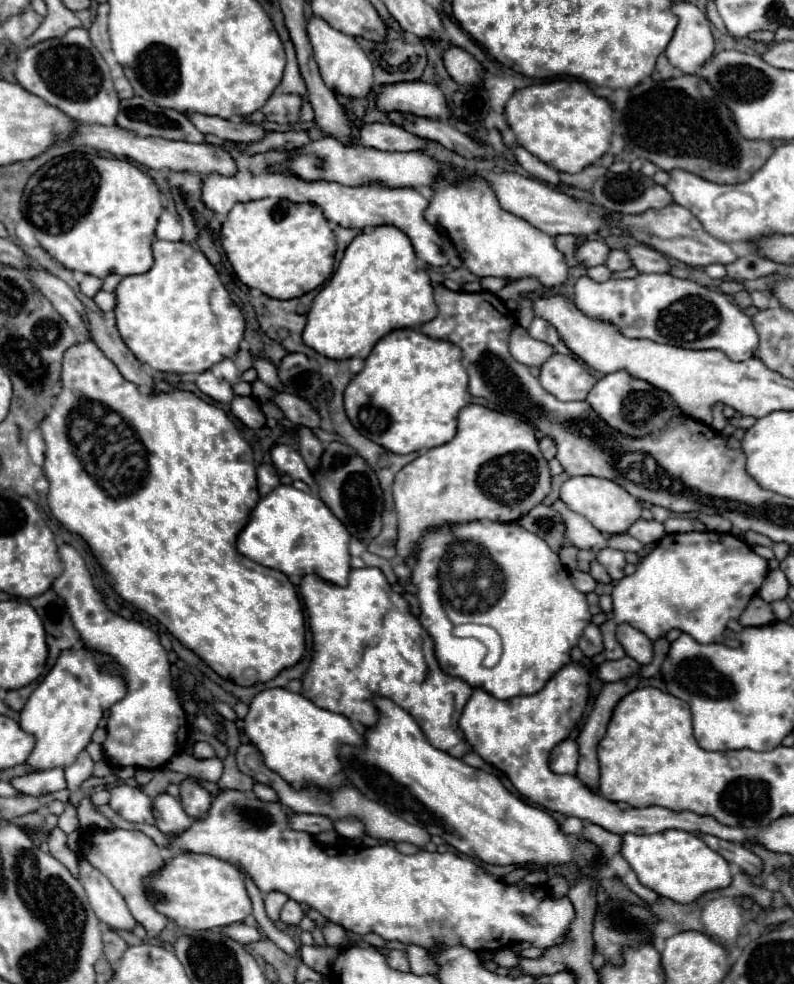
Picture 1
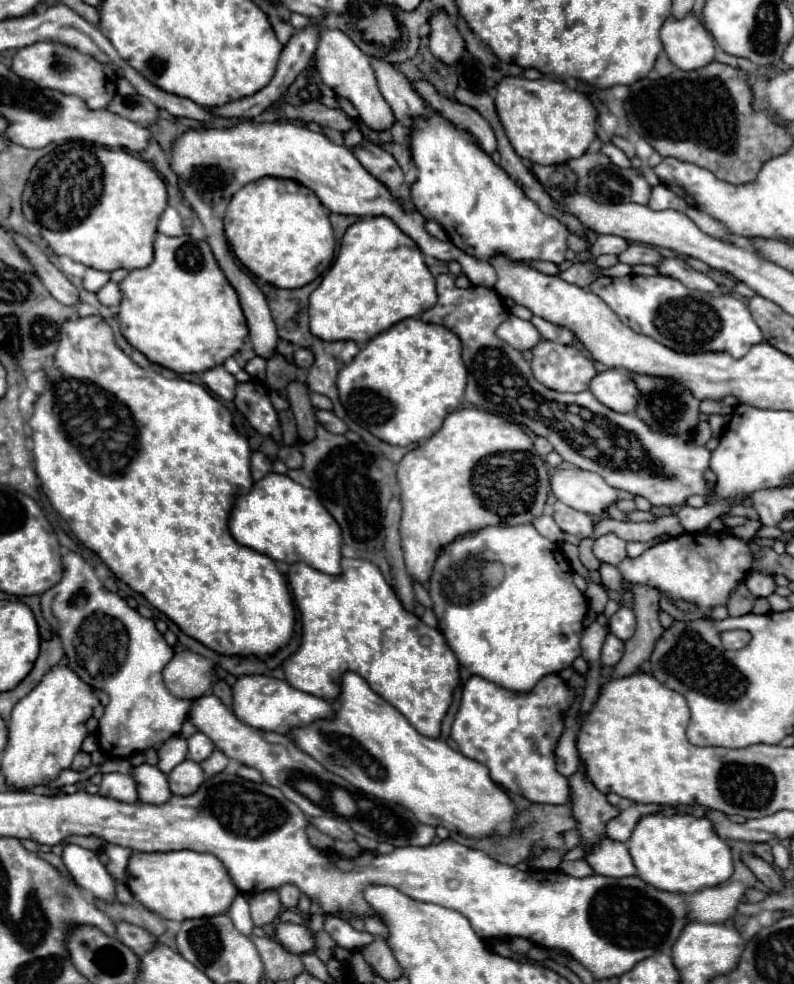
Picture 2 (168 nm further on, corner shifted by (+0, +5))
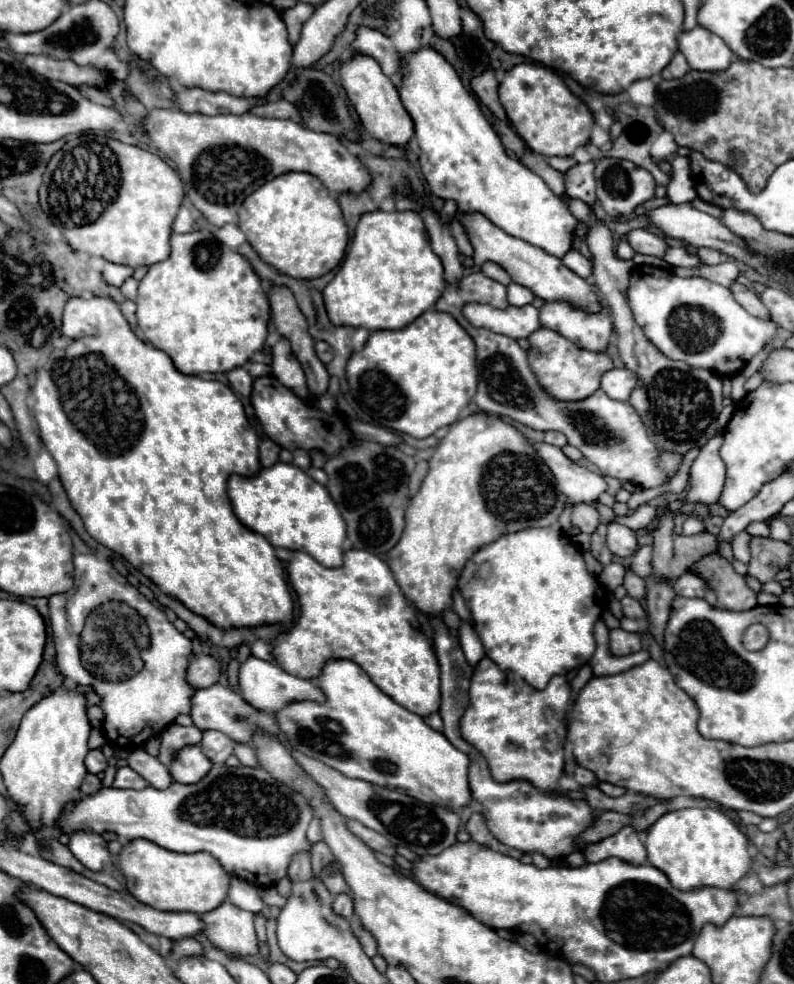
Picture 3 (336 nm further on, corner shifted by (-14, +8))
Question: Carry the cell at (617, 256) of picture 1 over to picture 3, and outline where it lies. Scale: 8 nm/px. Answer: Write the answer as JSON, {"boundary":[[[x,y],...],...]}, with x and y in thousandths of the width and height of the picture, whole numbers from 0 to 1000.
{"boundary":[[[845,251],[835,263],[838,263],[843,269],[848,269],[848,271],[870,271],[870,273],[873,273],[873,271],[885,269],[885,265],[883,265],[878,259],[868,257],[868,255],[860,253],[860,251]]]}

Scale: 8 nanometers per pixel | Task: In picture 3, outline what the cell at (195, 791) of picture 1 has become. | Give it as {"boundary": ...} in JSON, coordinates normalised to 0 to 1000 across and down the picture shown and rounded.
{"boundary":[[[236,757],[220,765],[213,775],[213,786],[225,796],[248,796],[266,782],[266,773],[251,757]]]}

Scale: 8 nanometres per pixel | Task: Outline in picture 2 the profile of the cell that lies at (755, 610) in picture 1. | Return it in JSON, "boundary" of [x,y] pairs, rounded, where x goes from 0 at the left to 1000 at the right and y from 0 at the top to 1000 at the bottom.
{"boundary":[[[931,593],[926,598],[926,602],[921,604],[921,608],[918,608],[918,614],[916,614],[918,626],[938,626],[938,624],[943,624],[948,620],[951,610],[953,610],[953,606],[946,604],[938,593]]]}

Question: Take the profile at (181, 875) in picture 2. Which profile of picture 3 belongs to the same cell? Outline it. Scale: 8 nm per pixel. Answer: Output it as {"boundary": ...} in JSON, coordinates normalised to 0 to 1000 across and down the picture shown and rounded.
{"boundary":[[[168,853],[152,861],[147,881],[157,891],[162,910],[200,926],[241,926],[256,930],[276,922],[286,912],[288,889],[276,881],[276,875],[261,867],[220,867],[193,855]]]}

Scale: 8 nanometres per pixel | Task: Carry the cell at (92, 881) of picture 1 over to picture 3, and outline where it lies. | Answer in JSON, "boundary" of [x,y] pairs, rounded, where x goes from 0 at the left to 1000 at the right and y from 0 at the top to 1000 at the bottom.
{"boundary":[[[94,845],[87,855],[89,867],[112,883],[127,885],[130,879],[140,879],[142,873],[135,865],[135,857],[125,847],[117,845]]]}

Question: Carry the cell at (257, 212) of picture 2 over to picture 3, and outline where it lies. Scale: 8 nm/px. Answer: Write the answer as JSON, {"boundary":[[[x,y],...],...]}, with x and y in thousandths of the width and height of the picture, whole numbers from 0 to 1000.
{"boundary":[[[359,176],[319,194],[301,210],[301,233],[334,267],[374,284],[397,284],[422,273],[440,247],[424,202],[389,176]]]}

